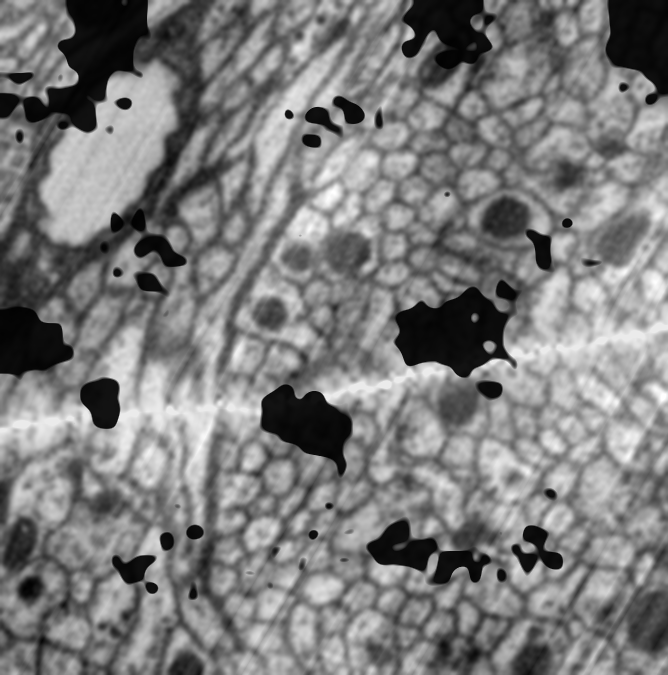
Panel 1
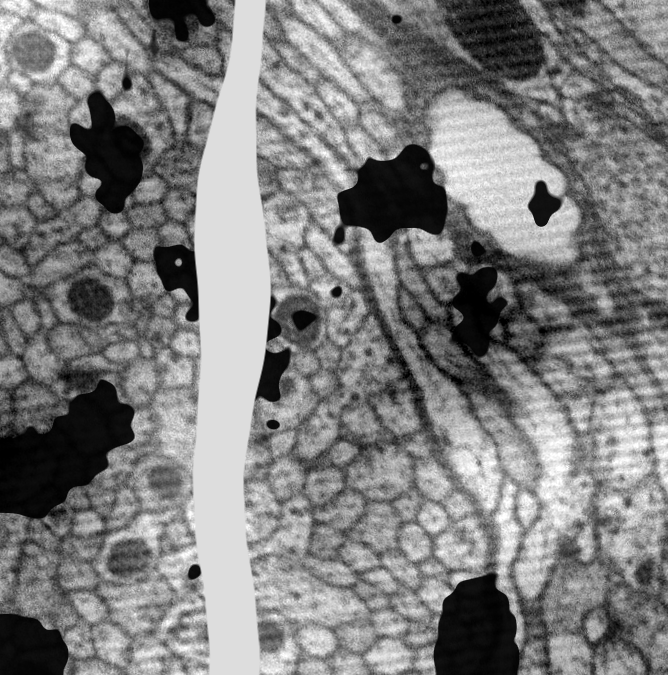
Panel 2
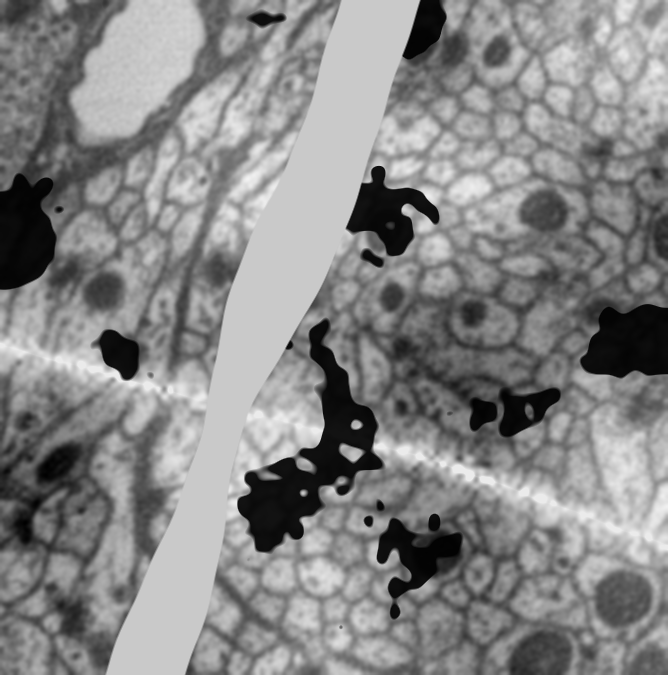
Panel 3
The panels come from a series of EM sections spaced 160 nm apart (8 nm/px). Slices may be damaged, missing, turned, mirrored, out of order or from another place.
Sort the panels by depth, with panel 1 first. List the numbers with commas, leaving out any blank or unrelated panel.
1, 2, 3

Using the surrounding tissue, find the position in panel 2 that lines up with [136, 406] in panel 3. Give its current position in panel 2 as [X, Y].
[525, 497]

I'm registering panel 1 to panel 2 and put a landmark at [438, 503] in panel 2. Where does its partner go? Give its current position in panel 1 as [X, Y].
[239, 440]

